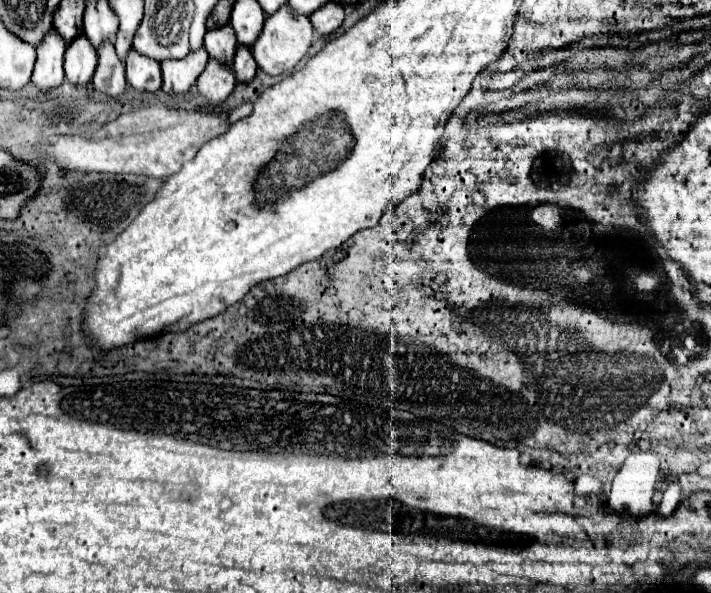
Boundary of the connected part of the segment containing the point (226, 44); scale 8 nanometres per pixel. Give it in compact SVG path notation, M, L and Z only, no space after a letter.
M232 26L216 30L208 30L204 36L204 48L210 58L218 60L224 66L232 66L234 54L236 54L236 36L232 36Z

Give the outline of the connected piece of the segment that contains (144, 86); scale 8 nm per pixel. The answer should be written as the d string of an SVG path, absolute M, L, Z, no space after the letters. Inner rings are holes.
M130 50L126 60L126 82L138 92L158 92L162 86L160 64Z

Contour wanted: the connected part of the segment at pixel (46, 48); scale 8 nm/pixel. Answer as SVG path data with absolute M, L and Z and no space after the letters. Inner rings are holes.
M56 30L48 32L48 38L42 40L40 48L36 48L36 68L32 74L32 84L40 92L50 92L64 82L64 40L56 36Z

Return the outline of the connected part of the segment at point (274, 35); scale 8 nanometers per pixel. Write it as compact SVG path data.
M284 4L284 8L280 8L276 14L266 18L260 40L256 40L256 44L252 44L252 56L258 64L258 68L264 70L266 74L270 74L270 76L284 74L302 60L302 56L310 48L312 34L314 32L312 32L308 16L296 16L292 12L292 8L288 8L288 4Z

